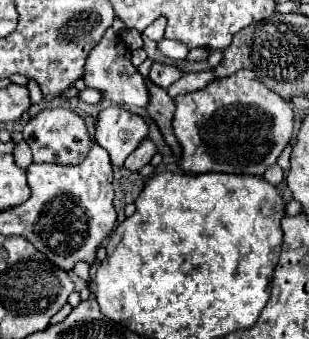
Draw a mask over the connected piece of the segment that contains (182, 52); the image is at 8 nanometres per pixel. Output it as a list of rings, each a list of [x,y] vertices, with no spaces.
[[[162,39],[158,43],[158,47],[160,47],[162,55],[166,55],[170,59],[184,59],[188,55],[188,47],[176,39]]]

